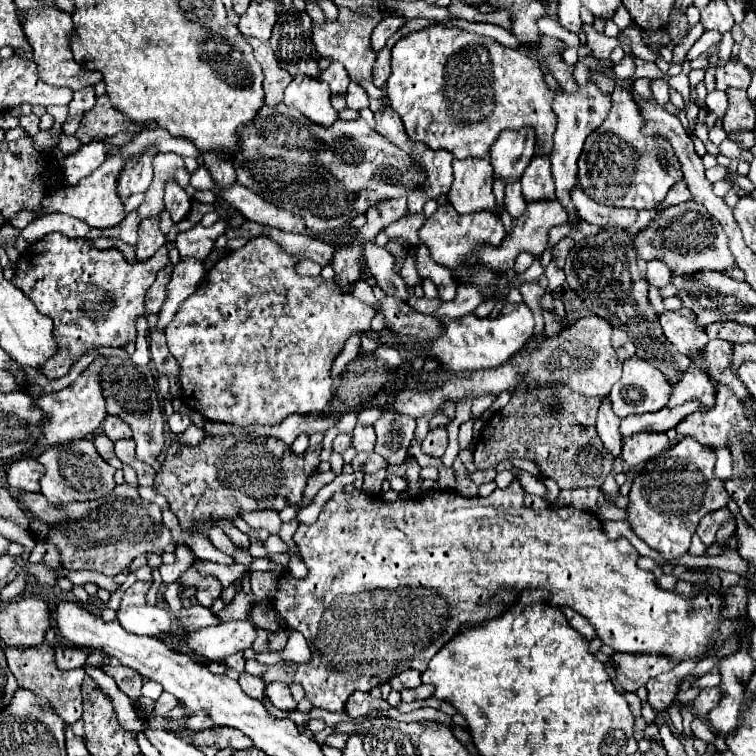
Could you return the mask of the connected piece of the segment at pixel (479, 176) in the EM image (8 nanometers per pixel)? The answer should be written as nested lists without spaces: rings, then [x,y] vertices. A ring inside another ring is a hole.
[[[490,155],[486,157],[468,157],[462,161],[454,161],[454,183],[448,191],[448,199],[454,205],[454,209],[458,213],[478,213],[478,211],[490,211],[494,215],[498,215],[498,205],[494,201],[494,193],[492,193],[492,183],[494,183],[494,173],[492,173],[492,165],[490,165]]]

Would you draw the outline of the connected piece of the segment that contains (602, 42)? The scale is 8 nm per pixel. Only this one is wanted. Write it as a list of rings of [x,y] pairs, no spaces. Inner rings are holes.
[[[584,25],[584,31],[586,31],[586,45],[592,49],[592,55],[598,57],[598,59],[610,59],[610,53],[616,45],[622,45],[626,43],[626,37],[624,35],[618,35],[618,37],[606,37],[602,33],[596,33],[592,25]]]

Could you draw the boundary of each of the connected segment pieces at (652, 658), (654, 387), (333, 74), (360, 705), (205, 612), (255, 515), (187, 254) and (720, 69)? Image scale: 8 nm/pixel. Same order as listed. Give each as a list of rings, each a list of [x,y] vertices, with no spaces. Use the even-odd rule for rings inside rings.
[[[614,653],[612,663],[616,665],[616,681],[622,691],[636,691],[646,685],[648,679],[668,673],[676,663],[660,655],[620,655]]]
[[[630,357],[624,361],[624,371],[622,377],[618,379],[618,383],[612,387],[610,393],[610,401],[612,401],[612,409],[618,417],[630,417],[630,415],[642,415],[642,413],[654,413],[662,407],[666,407],[670,395],[672,395],[672,383],[666,379],[666,375],[656,369],[654,365],[650,365],[648,361],[640,359],[640,357]]]
[[[332,63],[328,69],[324,69],[324,71],[320,73],[318,79],[324,81],[324,83],[328,83],[334,95],[346,95],[348,85],[350,85],[348,73],[344,71],[344,67],[342,67],[340,63]]]
[[[354,691],[348,701],[346,701],[346,713],[350,717],[360,717],[360,715],[368,715],[370,711],[388,711],[390,703],[384,699],[372,699],[368,693],[362,691]]]
[[[194,603],[190,609],[182,609],[176,619],[182,623],[184,629],[194,631],[194,629],[202,629],[202,627],[210,627],[210,625],[220,625],[222,621],[204,605]]]
[[[240,511],[240,517],[252,527],[268,529],[272,535],[278,535],[280,527],[282,527],[282,521],[280,521],[276,511],[250,511],[250,513],[248,511]]]
[[[222,217],[218,223],[214,223],[210,227],[204,227],[204,225],[198,223],[196,227],[178,233],[176,247],[180,251],[180,259],[182,261],[184,259],[200,259],[200,261],[204,261],[210,255],[216,237],[224,233],[226,223],[228,221]]]
[[[728,59],[724,65],[716,67],[716,89],[719,91],[724,91],[728,87],[748,89],[750,79],[752,79],[752,73],[742,61]]]

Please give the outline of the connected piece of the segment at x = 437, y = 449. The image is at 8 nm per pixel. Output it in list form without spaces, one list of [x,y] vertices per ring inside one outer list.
[[[436,427],[432,429],[426,439],[422,441],[422,451],[426,455],[432,455],[432,457],[442,457],[444,451],[448,447],[448,433],[446,433],[446,427]]]

